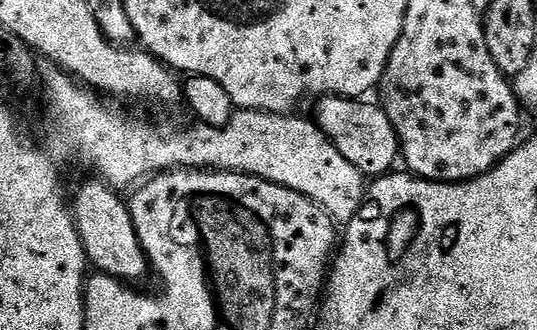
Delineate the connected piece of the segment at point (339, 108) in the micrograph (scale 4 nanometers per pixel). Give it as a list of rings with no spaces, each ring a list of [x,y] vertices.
[[[326,95],[318,98],[316,100],[317,116],[315,116],[315,122],[317,128],[335,145],[335,149],[339,149],[339,153],[343,153],[343,157],[347,157],[347,161],[351,161],[351,165],[355,165],[362,175],[380,177],[390,174],[396,168],[393,166],[399,163],[399,144],[395,129],[384,109],[376,102],[365,102],[369,101],[362,101],[360,98],[347,99],[340,95]]]

